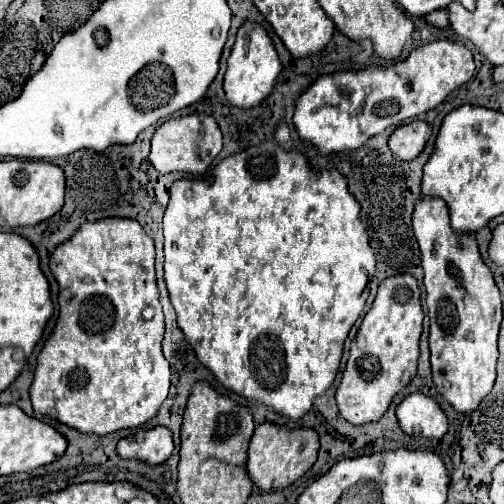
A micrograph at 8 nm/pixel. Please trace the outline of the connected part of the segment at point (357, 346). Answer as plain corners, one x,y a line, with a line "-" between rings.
392,276
378,286
376,300
364,316
356,338
352,340
348,364
336,390
338,410
350,424
380,420
392,398
416,376
422,320
424,314
420,306
420,290
414,276

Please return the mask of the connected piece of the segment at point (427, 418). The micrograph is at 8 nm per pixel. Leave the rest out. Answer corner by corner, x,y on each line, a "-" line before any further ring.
420,392
406,396
398,404
396,416
398,416
400,428
408,436
440,440
448,430
448,422
440,406
432,398

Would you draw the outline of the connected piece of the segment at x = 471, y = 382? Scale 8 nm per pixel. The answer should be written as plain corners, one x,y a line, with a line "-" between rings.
420,196
412,222
422,252
430,316
432,380
438,394
442,394
458,414
470,414
490,394
496,380
496,340
502,322
500,290
494,284
490,268
480,258
474,236
452,232
444,200

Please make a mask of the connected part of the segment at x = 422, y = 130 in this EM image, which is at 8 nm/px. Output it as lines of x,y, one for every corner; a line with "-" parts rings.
414,120
396,128
396,132
388,138
388,146
398,160
414,160
426,146
432,130
426,122

